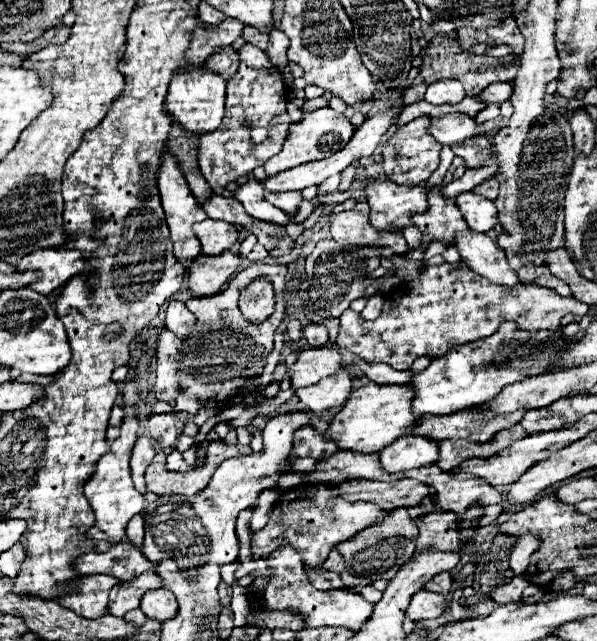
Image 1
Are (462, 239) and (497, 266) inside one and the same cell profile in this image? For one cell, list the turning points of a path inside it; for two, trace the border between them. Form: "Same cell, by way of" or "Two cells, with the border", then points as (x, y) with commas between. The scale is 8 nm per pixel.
Same cell, by way of (488, 267)

